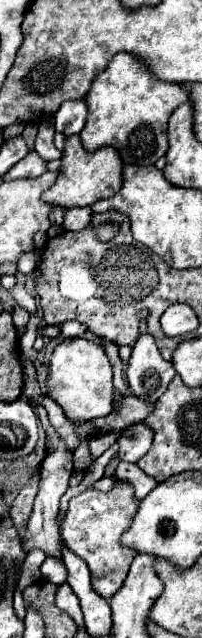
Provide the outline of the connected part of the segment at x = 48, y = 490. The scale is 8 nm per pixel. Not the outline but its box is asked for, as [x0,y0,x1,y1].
[25,421,73,557]

